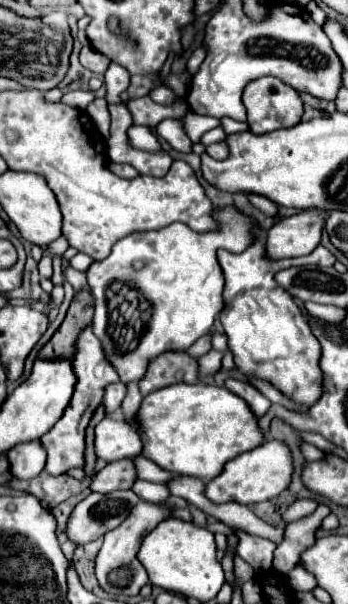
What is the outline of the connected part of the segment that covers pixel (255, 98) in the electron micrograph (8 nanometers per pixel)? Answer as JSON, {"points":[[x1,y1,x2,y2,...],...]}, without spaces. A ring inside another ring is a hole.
{"points":[[261,77,251,81,243,91,243,103,247,107,249,131,255,135,265,135,277,129,293,127,301,121,301,115,303,115,303,101,299,93,275,77]]}

